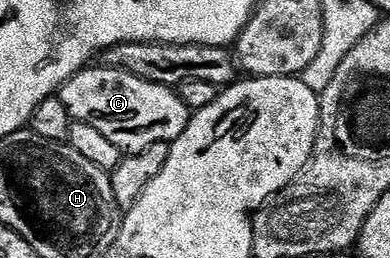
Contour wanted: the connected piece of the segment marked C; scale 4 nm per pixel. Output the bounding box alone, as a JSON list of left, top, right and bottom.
[60,67,192,154]

